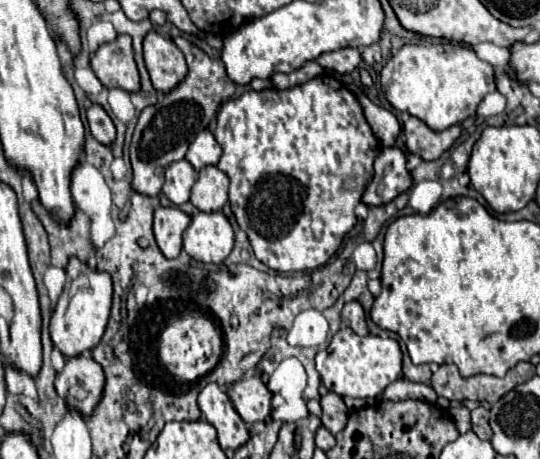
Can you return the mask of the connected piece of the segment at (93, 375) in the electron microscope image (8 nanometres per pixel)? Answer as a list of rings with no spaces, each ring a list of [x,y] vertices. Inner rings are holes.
[[[84,356],[68,358],[64,370],[56,376],[56,392],[66,400],[70,408],[76,408],[82,416],[90,416],[96,408],[96,404],[102,400],[104,392],[104,370],[98,362],[88,360]],[[80,384],[88,396],[84,400],[76,400],[68,394],[70,386]]]

